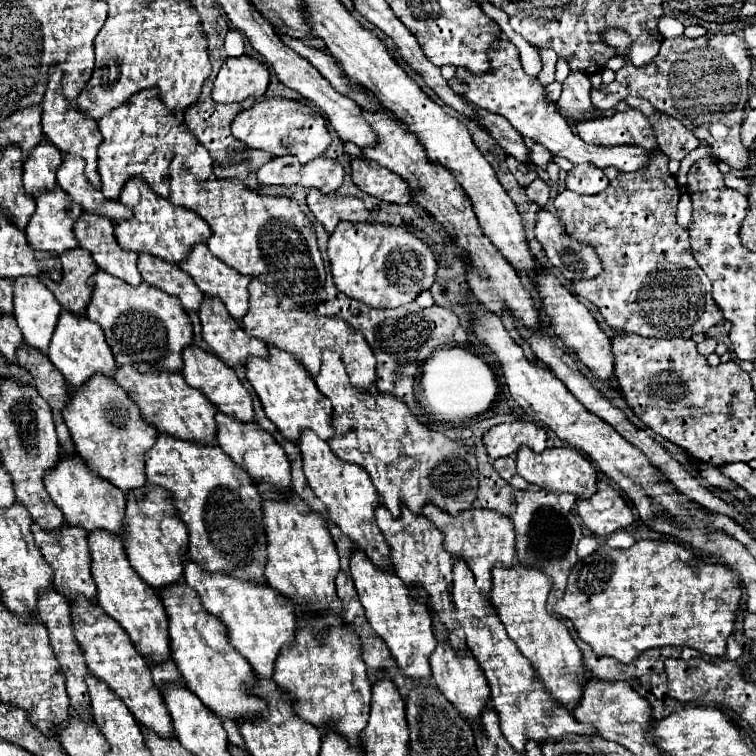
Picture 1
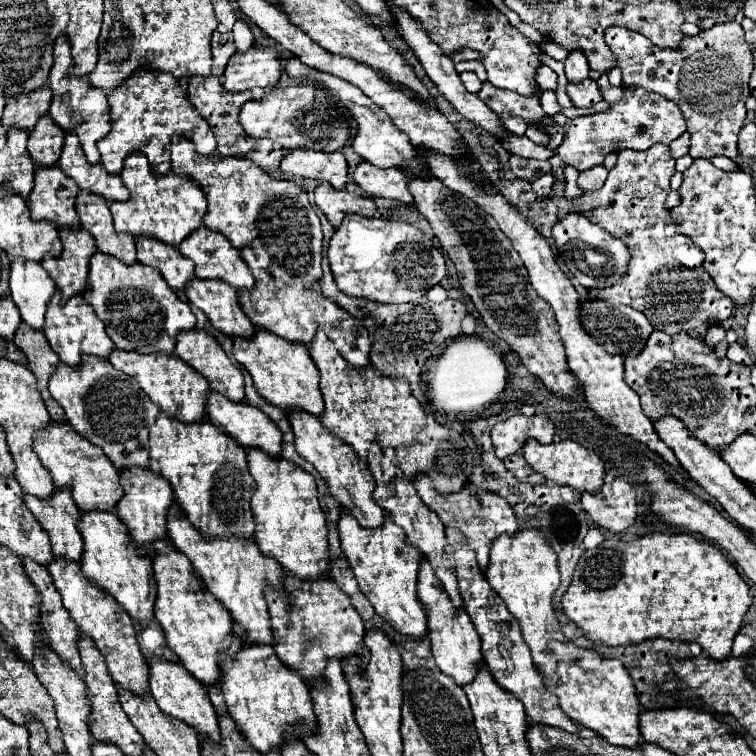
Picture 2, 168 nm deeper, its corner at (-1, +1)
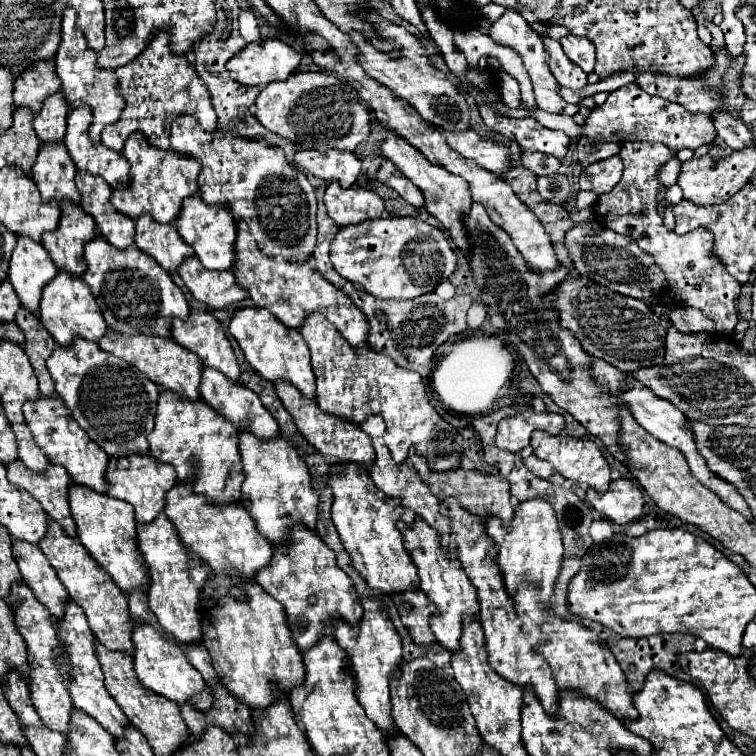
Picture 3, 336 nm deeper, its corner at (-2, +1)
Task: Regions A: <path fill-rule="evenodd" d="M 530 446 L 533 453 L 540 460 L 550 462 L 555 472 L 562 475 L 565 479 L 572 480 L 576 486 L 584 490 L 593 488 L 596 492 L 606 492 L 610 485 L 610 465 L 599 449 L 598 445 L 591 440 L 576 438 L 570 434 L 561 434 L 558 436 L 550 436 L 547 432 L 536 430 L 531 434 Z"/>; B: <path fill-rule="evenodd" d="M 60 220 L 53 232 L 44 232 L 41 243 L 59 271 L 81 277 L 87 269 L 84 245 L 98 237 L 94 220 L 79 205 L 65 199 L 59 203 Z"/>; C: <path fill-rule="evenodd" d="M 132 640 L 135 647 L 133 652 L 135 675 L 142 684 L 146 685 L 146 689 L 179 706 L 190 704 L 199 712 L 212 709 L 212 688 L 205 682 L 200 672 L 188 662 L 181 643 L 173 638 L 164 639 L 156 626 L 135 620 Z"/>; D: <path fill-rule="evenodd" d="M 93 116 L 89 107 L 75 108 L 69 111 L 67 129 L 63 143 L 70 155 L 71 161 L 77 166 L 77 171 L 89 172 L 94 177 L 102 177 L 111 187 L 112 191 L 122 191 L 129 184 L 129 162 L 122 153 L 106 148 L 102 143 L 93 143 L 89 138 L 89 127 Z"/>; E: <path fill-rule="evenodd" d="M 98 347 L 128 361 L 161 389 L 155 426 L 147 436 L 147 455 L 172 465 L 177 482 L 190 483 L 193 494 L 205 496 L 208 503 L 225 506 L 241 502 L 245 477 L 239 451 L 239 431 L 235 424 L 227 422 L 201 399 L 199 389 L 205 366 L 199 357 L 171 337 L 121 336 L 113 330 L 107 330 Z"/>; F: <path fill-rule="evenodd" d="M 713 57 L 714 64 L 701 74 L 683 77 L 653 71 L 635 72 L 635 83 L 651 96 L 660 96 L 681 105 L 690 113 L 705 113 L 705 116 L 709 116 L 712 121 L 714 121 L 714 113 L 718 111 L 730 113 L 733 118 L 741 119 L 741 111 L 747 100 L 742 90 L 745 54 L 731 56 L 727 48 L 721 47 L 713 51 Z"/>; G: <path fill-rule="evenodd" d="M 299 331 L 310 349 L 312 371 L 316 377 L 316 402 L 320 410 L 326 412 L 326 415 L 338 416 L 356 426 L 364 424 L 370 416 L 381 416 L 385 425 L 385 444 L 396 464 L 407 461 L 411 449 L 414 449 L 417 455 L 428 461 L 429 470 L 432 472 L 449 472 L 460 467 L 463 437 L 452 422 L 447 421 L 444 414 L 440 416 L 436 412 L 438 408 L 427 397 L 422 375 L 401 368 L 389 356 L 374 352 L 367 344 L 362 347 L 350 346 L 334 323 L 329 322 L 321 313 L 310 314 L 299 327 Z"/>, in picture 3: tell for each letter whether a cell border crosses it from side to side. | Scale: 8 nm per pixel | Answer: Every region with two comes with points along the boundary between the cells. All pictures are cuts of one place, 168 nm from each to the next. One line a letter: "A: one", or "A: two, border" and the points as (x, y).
A: one
B: one
C: one
D: one
E: two, border (161, 391), (172, 391), (182, 398), (192, 401), (201, 399)
F: one
G: one

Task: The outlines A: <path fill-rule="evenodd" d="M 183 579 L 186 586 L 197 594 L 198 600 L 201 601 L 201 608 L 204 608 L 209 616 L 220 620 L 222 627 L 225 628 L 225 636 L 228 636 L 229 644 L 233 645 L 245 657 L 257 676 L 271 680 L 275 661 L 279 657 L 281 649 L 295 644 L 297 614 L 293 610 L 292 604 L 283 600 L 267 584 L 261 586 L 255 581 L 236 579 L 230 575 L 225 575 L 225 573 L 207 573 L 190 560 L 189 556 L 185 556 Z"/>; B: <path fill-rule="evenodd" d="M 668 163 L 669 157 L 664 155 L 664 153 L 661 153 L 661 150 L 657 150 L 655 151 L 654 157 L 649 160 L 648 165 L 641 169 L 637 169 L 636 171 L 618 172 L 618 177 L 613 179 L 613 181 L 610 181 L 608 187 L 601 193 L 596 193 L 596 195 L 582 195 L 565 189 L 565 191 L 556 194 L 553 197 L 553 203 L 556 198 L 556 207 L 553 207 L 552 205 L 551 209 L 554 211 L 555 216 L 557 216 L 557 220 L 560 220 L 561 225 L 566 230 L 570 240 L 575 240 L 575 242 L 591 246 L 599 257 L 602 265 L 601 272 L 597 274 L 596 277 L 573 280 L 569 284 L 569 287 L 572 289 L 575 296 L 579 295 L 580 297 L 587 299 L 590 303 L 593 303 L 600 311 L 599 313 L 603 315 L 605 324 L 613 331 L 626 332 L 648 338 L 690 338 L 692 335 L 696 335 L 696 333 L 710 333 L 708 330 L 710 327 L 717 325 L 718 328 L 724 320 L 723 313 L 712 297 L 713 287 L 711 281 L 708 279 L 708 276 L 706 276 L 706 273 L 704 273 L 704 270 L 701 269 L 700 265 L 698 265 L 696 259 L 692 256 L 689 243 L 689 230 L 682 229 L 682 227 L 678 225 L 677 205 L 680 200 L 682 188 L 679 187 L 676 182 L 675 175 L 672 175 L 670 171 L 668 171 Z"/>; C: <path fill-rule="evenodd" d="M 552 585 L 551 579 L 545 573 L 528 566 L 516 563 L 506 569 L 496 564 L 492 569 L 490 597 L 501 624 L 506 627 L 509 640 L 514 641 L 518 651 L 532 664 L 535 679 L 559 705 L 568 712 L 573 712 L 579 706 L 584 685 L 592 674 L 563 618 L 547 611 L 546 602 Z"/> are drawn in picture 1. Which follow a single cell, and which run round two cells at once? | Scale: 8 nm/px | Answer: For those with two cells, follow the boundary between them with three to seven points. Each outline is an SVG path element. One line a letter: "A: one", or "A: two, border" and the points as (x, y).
A: one
B: one
C: one

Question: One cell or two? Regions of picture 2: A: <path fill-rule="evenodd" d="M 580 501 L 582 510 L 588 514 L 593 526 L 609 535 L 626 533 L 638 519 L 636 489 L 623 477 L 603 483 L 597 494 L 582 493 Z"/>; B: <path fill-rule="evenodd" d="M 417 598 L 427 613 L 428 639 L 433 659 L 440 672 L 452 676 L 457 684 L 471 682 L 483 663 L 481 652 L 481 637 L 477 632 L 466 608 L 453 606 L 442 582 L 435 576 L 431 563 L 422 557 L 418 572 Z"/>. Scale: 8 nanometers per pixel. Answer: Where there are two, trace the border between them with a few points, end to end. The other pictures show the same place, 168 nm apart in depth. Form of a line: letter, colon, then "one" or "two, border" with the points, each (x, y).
A: one
B: one

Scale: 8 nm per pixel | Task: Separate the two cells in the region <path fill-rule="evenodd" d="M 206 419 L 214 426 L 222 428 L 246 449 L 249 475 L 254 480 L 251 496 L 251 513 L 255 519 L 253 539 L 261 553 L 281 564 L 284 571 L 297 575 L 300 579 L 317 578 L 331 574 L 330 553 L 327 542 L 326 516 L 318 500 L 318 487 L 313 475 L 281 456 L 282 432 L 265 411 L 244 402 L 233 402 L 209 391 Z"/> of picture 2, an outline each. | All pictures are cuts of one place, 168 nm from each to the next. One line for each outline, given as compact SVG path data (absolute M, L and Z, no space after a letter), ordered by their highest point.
M209 391L205 409L207 411L206 419L214 426L222 428L226 434L229 434L243 448L258 448L262 452L267 453L268 456L281 455L282 432L277 427L277 424L267 416L265 411L248 404L245 400L244 402L233 402L223 396L223 394L214 391Z
M248 447L246 454L248 472L254 480L250 501L251 513L255 519L253 539L261 553L277 560L284 571L289 571L300 579L331 574L326 516L321 510L313 475L281 455L268 456L253 447Z

